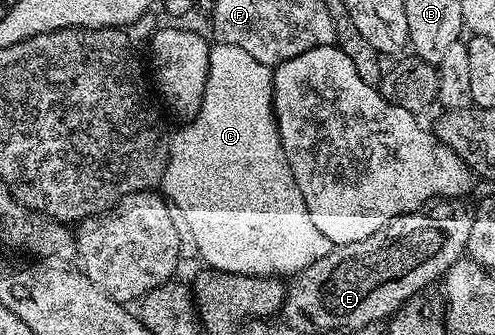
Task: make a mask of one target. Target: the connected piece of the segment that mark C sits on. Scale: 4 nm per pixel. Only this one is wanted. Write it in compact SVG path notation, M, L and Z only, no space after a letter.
M216 41L209 52L209 76L205 80L201 108L195 118L170 135L171 151L161 193L177 211L189 238L191 233L200 256L207 261L204 263L226 274L294 276L333 248L331 242L317 232L303 203L301 188L297 188L289 168L285 148L281 148L275 108L271 105L272 73L272 67L253 60L253 56L237 48L237 44Z

